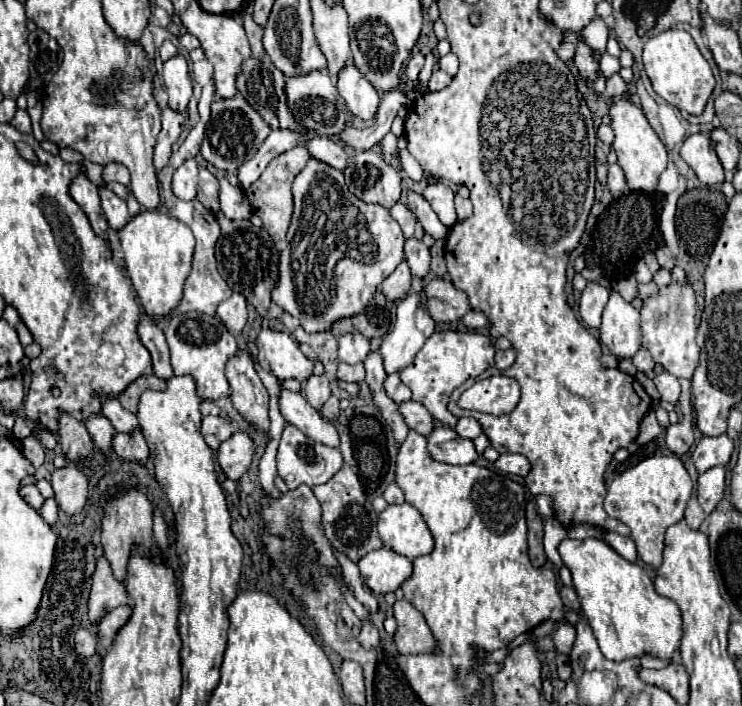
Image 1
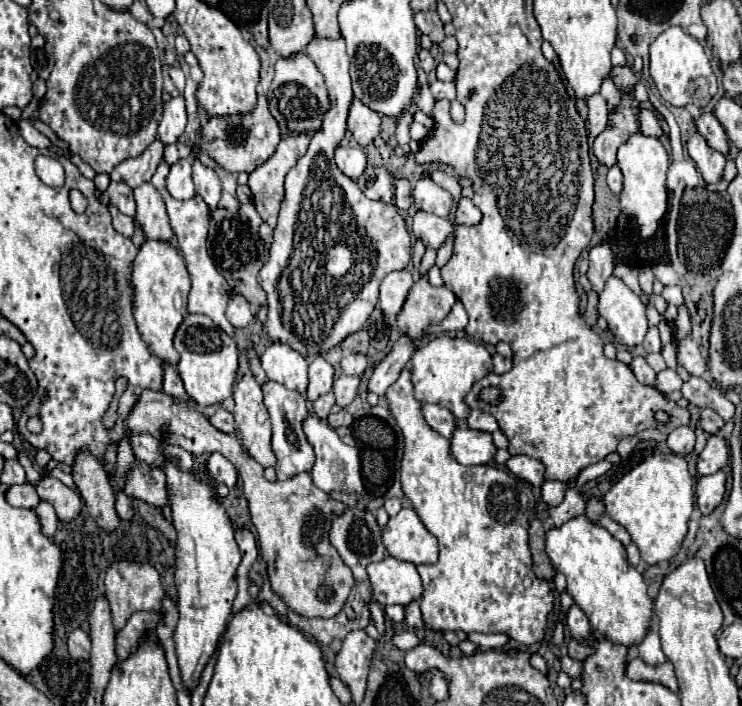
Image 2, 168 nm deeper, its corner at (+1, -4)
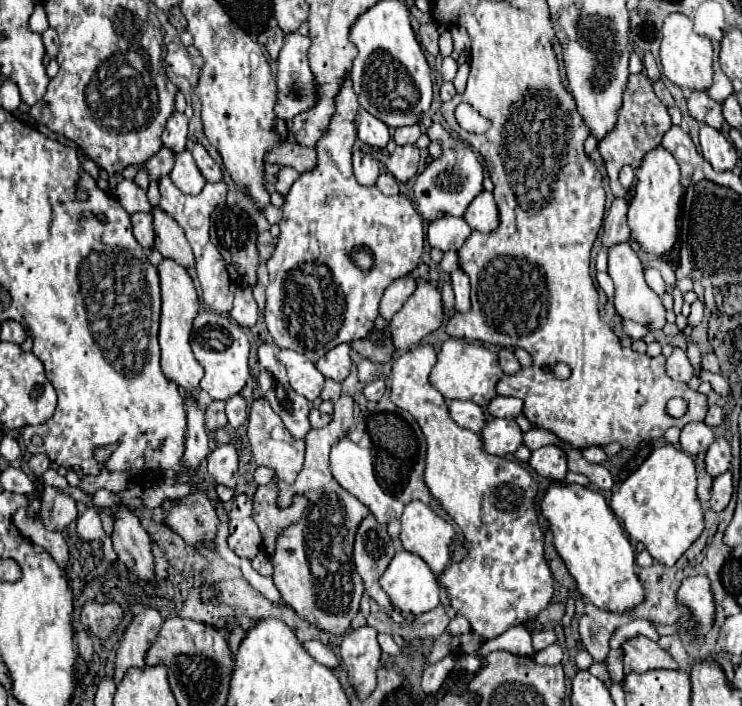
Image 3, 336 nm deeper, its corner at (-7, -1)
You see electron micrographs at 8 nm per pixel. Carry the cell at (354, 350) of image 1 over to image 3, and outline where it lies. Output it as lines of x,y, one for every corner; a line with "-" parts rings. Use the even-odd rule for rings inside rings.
363,359
357,369
359,369
359,381
361,383
371,383
377,379
377,365
373,361

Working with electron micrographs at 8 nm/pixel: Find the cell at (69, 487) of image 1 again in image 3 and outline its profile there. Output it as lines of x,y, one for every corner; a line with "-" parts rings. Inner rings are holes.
45,487
41,523
49,531
63,531
73,519
77,519
77,503
55,487

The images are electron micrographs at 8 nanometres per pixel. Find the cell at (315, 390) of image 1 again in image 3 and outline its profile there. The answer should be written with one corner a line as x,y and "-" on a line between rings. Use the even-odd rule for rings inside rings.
341,343
341,345
333,347
329,353
325,353
315,365
325,377
331,377
331,379
341,383
349,375
351,365
353,365
349,353
351,353
351,345
349,343

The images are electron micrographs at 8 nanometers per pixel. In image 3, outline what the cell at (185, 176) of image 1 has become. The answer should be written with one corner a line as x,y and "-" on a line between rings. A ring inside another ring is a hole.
185,149
183,153
177,155
175,167
173,167
173,171
171,171
169,177
187,195
201,193
203,185
207,183
205,177
201,175
201,171
199,171
199,167
197,167
197,163
195,163
195,159
193,159
193,155
191,155
189,149

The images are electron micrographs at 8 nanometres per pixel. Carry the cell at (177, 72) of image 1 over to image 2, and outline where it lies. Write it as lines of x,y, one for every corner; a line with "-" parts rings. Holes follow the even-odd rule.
175,96
163,106
163,120
157,130
157,138
165,144
177,142
177,138
183,134
187,124
187,112
185,112
185,100
183,96

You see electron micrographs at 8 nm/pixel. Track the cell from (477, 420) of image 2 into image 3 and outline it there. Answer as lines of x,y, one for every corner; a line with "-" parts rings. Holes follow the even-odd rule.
497,395
491,403
489,403
489,413
493,417
503,417
503,419
515,419
517,415
523,413
523,401
517,397
503,397

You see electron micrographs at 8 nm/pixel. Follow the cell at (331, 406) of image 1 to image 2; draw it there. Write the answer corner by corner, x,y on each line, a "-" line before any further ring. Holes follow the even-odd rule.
331,392
313,402
313,410
315,410
315,414
317,414
321,420
327,420
327,416
331,414
331,408
333,408
333,406
335,406
335,398
333,398

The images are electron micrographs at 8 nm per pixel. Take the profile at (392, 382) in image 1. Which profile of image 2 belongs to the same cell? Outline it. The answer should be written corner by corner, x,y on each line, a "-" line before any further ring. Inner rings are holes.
403,370
399,380
387,390
389,408
403,432
405,450
401,458
401,486
403,494
413,504
425,528
439,542
439,560
435,564
421,564
417,572
423,580
423,594
417,598
423,622
429,630
437,632
501,632
509,634
521,644
535,644
543,638
547,616
553,610
553,592
545,580
539,580
531,568
531,552
527,544
529,516
535,508
533,492
529,484
517,484
509,472
493,466
463,466
449,454
449,440
433,432
423,416
421,402
413,396
409,382
409,370

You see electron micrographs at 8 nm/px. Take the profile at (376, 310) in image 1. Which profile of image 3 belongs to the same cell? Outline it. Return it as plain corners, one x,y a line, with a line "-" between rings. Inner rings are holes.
377,317
375,327
369,331
369,335
365,339
353,341
351,347
361,357
365,357
373,363
389,363
391,355
393,355
393,343
391,343
391,333
389,333
387,321
383,317

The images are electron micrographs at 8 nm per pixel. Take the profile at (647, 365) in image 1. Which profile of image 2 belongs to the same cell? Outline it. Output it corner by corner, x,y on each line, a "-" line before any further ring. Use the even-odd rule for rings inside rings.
651,326
651,328
649,328
649,332
647,332
645,340
643,340
643,348
645,348
647,354
651,354
651,352
659,352
659,350
661,350
661,342
659,342
659,330
657,330
657,326

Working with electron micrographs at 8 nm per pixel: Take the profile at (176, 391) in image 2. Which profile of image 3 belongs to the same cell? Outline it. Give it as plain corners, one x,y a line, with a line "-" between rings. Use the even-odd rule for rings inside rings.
185,397
187,405
187,443
185,443
185,455
183,465
189,471
195,471
201,461
209,455
207,447
207,431
203,421
203,409
195,403
195,399

